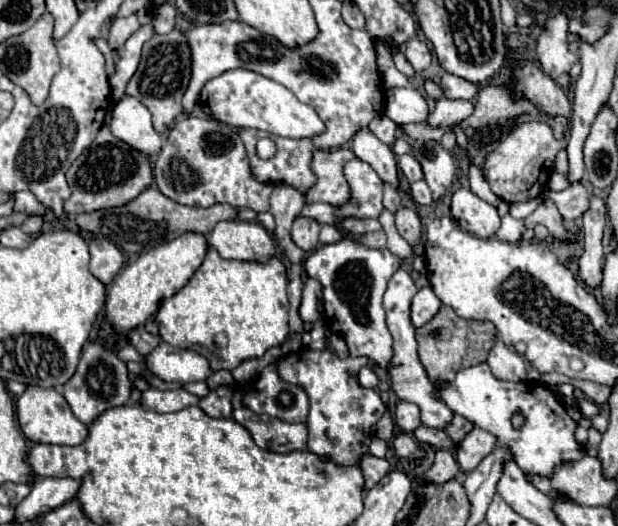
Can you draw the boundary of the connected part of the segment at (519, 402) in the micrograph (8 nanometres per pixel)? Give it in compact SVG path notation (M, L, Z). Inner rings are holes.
M487 362L457 372L455 380L443 388L437 388L437 396L455 412L471 420L475 426L491 432L497 444L505 444L517 466L525 474L553 476L553 468L569 462L581 460L585 448L575 440L577 422L567 414L561 398L539 382L509 382L497 380ZM519 410L525 416L525 426L515 430L511 426L511 414Z

